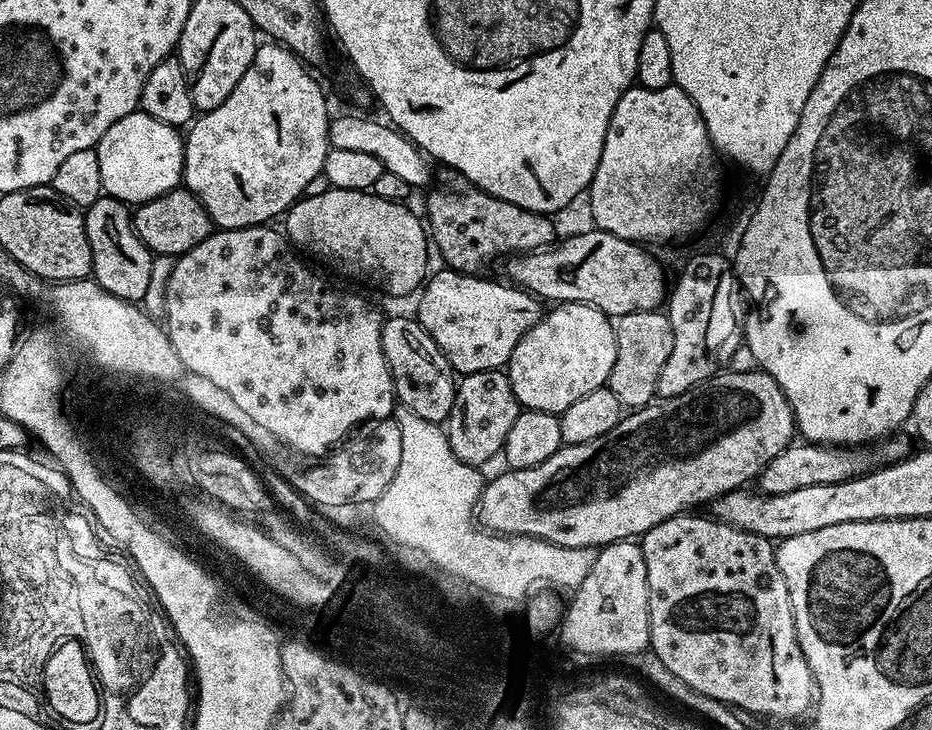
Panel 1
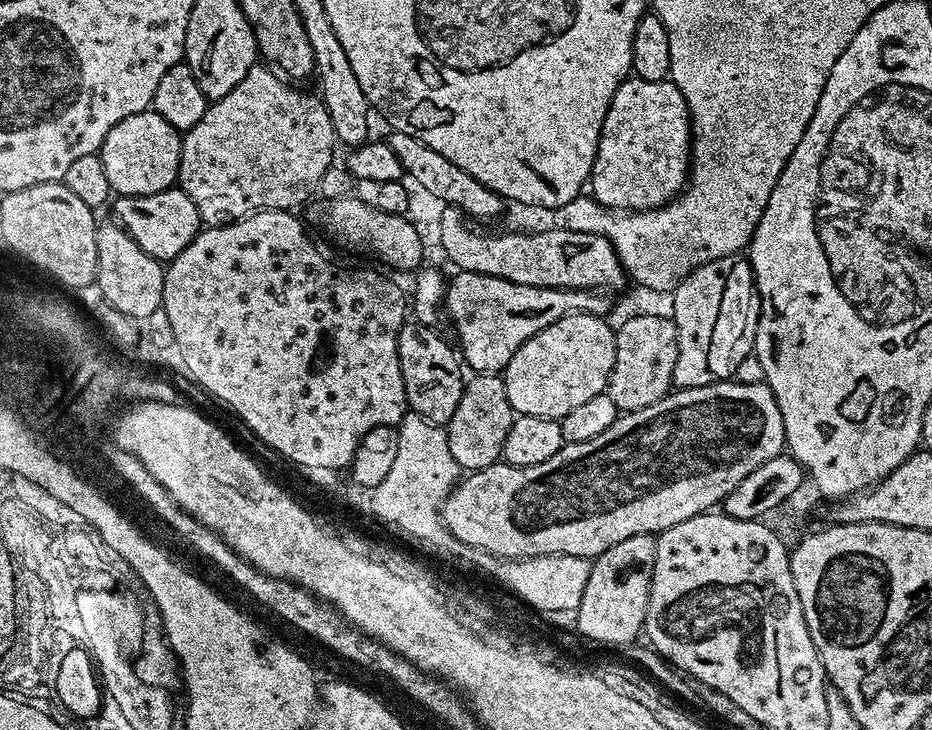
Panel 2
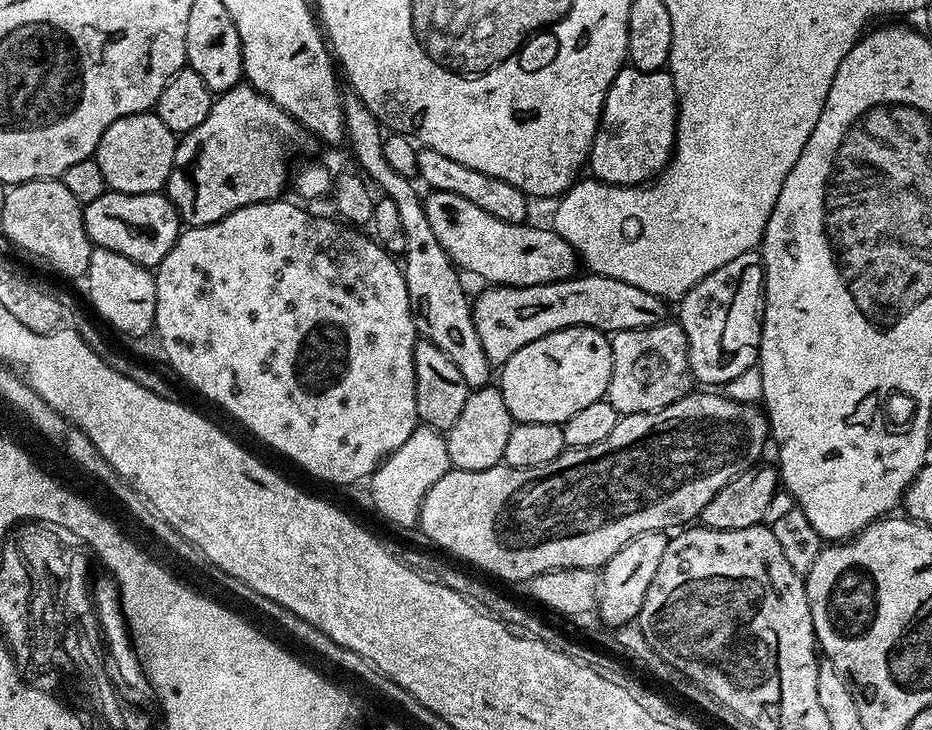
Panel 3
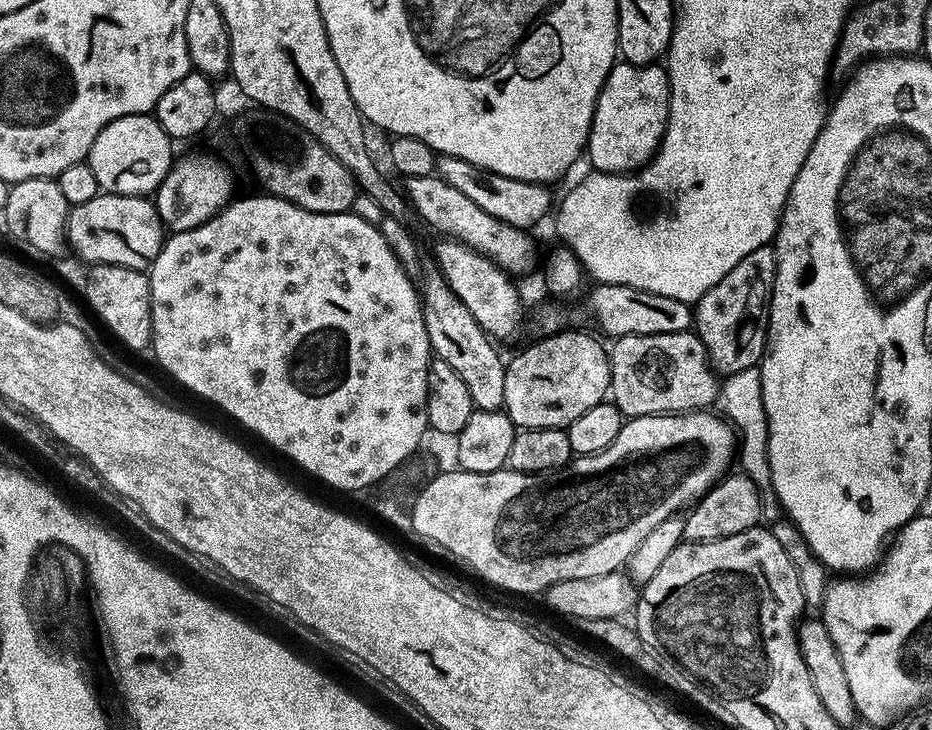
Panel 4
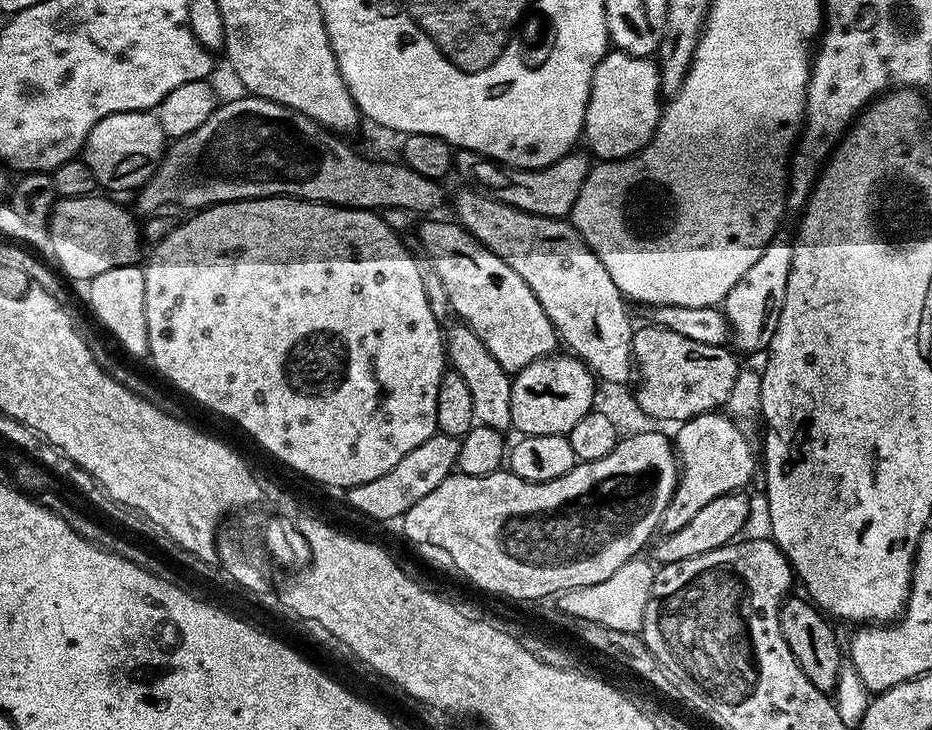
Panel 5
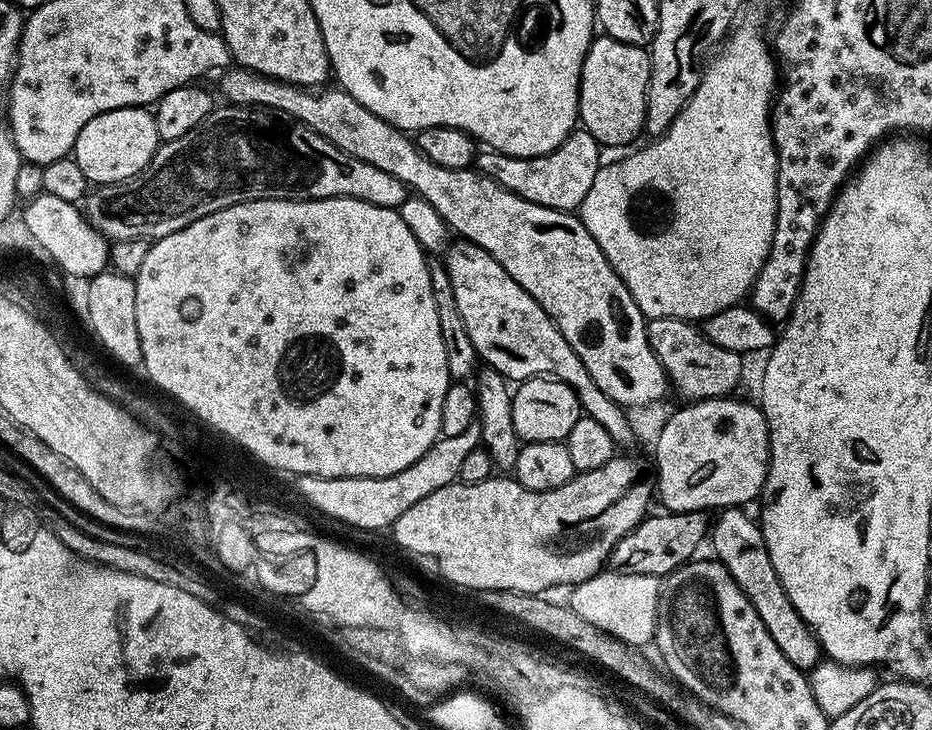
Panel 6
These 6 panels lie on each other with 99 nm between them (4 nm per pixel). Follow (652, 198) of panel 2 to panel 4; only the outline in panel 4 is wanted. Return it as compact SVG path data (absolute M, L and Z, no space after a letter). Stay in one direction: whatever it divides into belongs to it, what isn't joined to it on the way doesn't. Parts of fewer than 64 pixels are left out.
M617 62L613 64L606 82L596 99L596 109L592 125L588 131L586 160L598 172L635 172L651 160L660 148L660 139L668 125L668 74L663 67L656 64L630 64Z

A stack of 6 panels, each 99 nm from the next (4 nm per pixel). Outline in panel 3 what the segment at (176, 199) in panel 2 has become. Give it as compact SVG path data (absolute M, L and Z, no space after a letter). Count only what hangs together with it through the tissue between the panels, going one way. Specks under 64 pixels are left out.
M105 190L102 198L94 198L94 202L83 205L83 209L86 234L92 239L95 247L114 250L149 270L159 266L162 258L166 258L166 254L170 254L174 242L180 237L182 231L182 221L179 214L176 213L176 207L163 191L126 194L125 192Z

